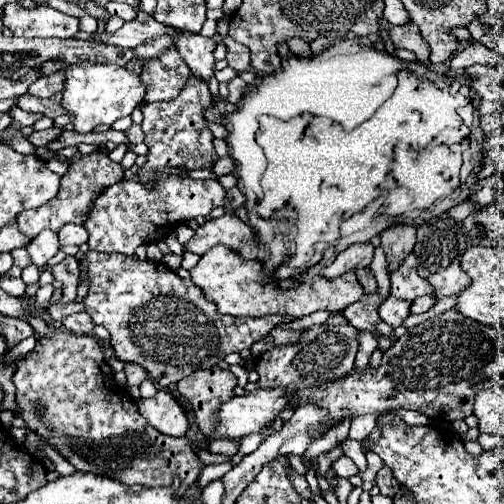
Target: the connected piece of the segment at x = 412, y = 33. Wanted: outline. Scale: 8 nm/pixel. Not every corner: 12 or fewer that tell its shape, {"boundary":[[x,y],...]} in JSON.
{"boundary":[[413,22],[391,26],[397,48],[411,50],[421,64],[429,64],[429,46]]}

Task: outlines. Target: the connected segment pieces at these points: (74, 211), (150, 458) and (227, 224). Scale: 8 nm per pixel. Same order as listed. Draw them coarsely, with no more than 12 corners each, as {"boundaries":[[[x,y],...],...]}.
{"boundaries":[[[95,150],[71,164],[47,204],[23,210],[19,230],[83,224],[95,198],[123,180],[121,164]],[[95,336],[17,362],[27,428],[75,470],[185,494],[205,466],[147,424]],[[235,214],[199,226],[187,250],[203,256],[223,244],[257,258],[251,228]]]}

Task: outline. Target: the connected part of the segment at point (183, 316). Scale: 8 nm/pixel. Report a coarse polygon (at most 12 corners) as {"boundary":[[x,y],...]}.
{"boundary":[[87,252],[83,304],[163,390],[265,338],[169,266]]}

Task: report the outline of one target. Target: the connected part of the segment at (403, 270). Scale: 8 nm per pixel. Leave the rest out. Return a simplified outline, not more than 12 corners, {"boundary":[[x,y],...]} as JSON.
{"boundary":[[415,254],[389,274],[391,296],[415,300],[433,294],[417,274]]}

